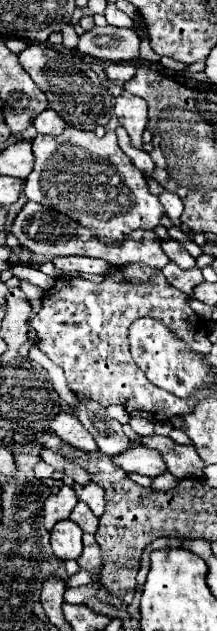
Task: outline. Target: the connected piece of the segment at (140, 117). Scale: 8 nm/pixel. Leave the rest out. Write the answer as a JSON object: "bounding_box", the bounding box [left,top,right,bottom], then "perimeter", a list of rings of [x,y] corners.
{"bounding_box":[113,92,147,150],"perimeter":[[[123,92],[115,100],[113,110],[115,110],[119,122],[129,132],[131,144],[141,150],[143,148],[143,132],[145,132],[145,126],[147,126],[147,102],[139,96]]]}

